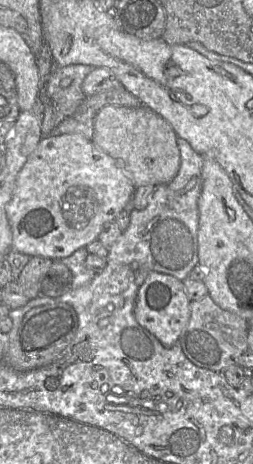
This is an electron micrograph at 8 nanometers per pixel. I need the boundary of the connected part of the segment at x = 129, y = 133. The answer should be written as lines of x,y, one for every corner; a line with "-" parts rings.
106,105
94,118
93,144
117,161
135,187
158,186
172,181
180,168
180,151
175,130
160,115
141,105

